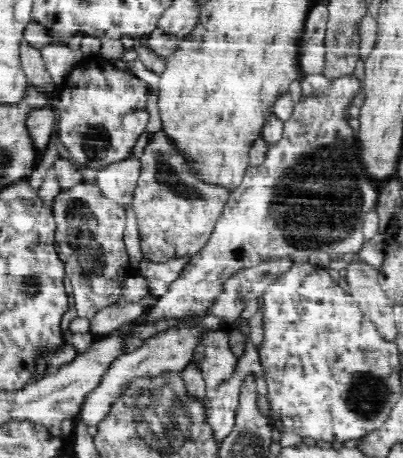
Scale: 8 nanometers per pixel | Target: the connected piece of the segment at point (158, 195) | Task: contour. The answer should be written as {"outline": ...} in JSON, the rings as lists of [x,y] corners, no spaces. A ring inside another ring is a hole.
{"outline":[[[165,130],[157,131],[151,135],[151,139],[141,156],[141,177],[133,198],[133,211],[138,223],[139,240],[141,240],[141,252],[143,256],[153,263],[165,263],[177,257],[191,258],[201,249],[205,248],[211,232],[215,229],[219,216],[223,213],[225,204],[232,195],[232,190],[215,182],[205,182],[201,178],[201,170],[193,167],[191,157],[181,150],[181,145],[175,143],[173,135]]]}

